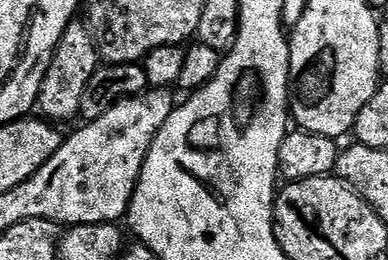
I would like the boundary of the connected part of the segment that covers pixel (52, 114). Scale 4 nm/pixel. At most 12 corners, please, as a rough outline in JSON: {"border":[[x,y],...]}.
{"border":[[69,24],[38,101],[49,122],[77,119],[102,57],[91,27]]}

